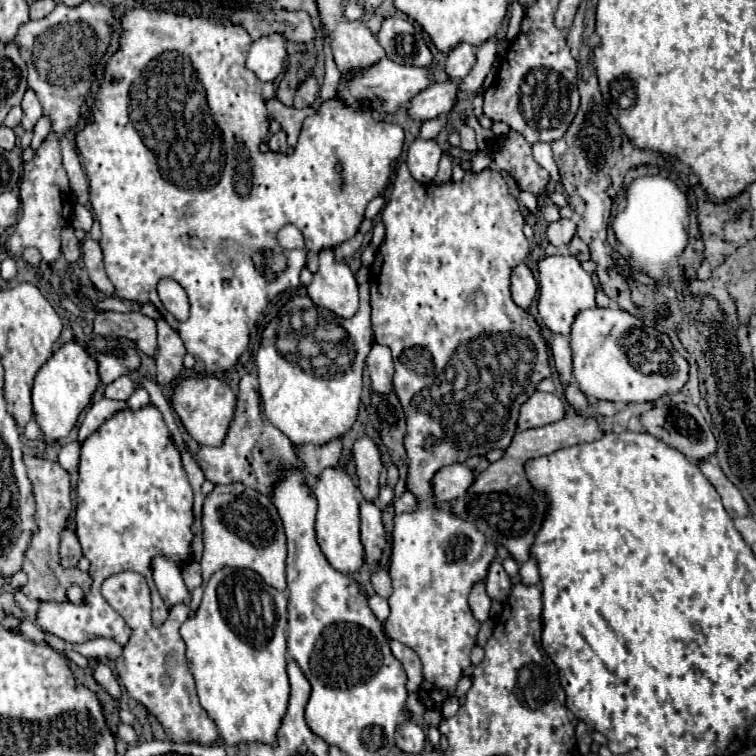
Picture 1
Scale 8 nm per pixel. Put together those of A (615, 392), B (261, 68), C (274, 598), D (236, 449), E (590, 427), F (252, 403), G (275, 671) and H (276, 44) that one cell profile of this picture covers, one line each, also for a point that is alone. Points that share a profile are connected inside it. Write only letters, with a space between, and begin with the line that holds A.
A
B H
C G
D F
E

